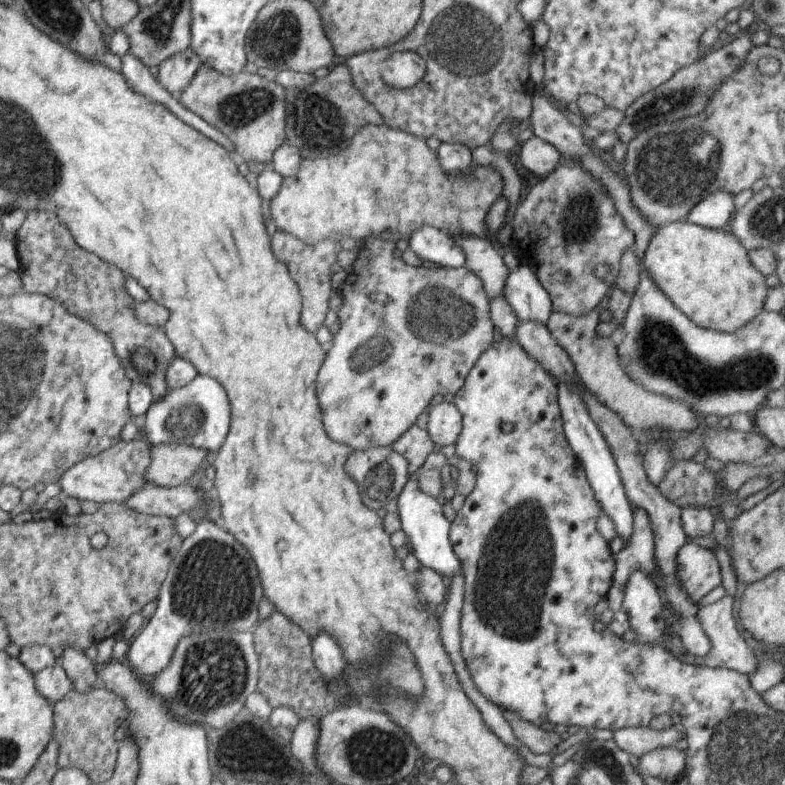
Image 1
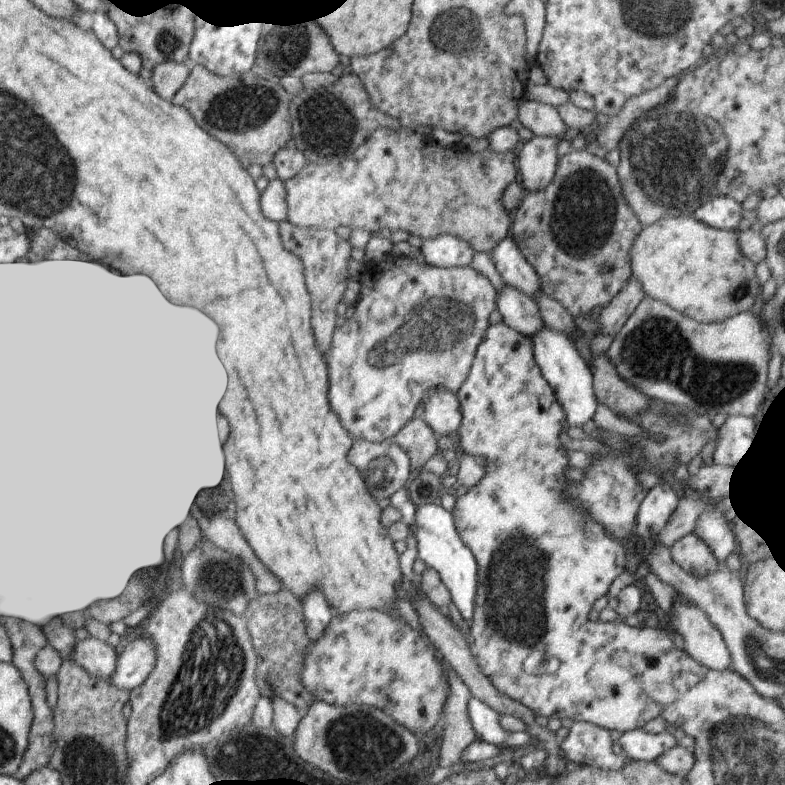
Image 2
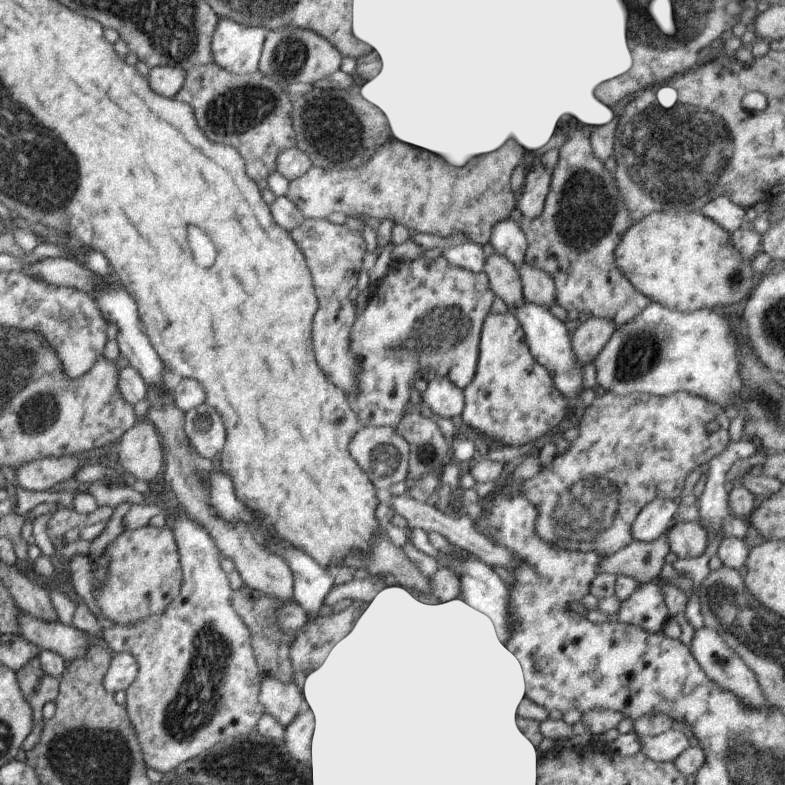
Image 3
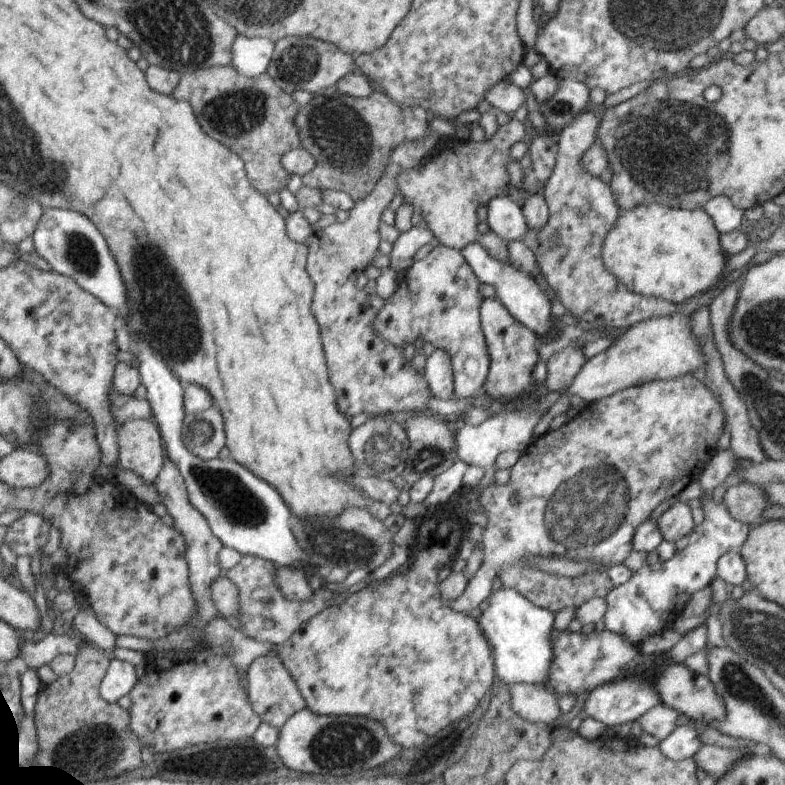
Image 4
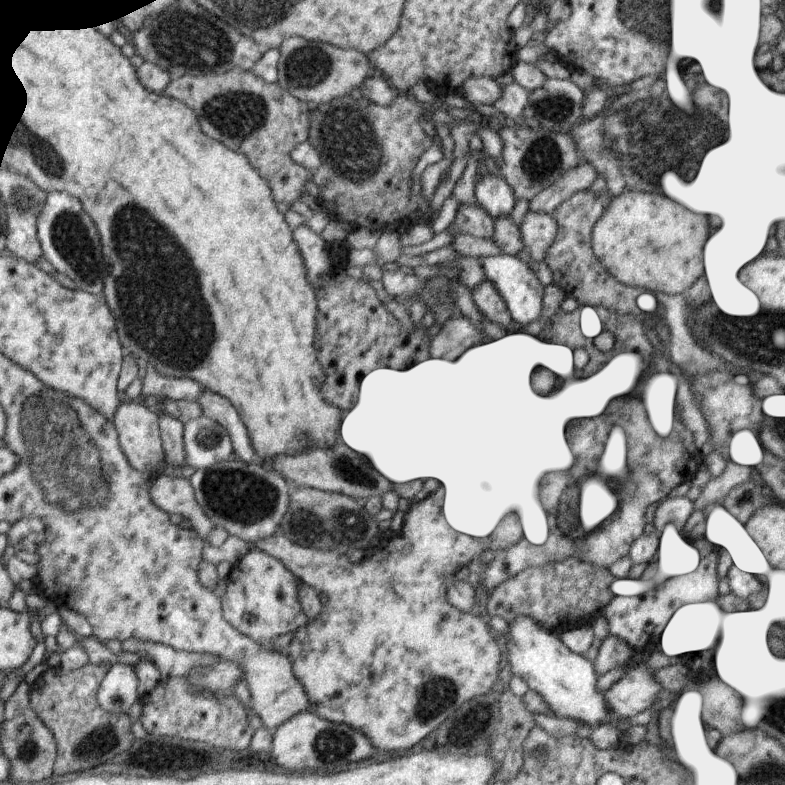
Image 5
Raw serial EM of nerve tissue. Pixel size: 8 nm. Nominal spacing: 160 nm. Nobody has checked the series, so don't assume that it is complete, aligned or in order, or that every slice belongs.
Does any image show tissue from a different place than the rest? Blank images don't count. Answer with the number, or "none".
none

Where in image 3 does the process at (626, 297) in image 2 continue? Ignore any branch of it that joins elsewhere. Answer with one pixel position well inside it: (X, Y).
(587, 344)

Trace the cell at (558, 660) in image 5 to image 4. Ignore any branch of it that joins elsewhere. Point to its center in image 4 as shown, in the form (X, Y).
(522, 635)

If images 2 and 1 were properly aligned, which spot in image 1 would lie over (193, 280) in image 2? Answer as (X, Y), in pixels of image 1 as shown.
(193, 280)

